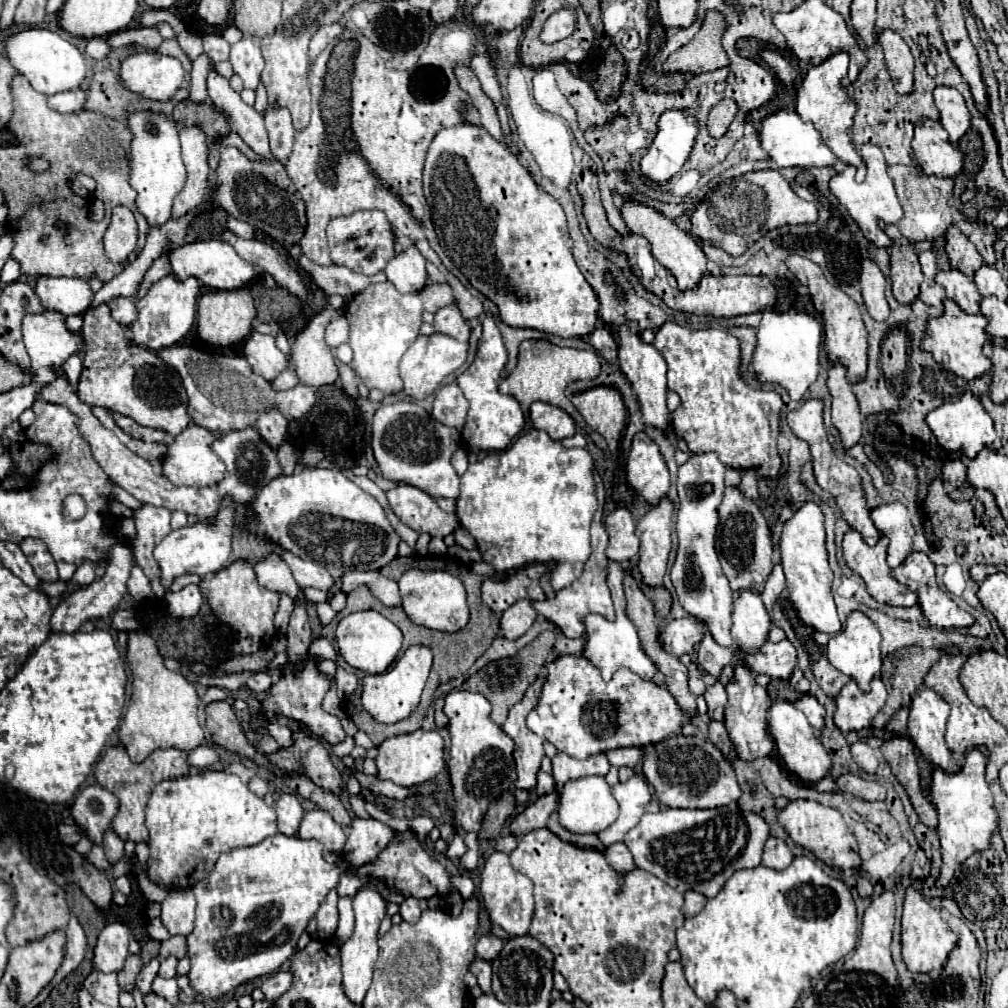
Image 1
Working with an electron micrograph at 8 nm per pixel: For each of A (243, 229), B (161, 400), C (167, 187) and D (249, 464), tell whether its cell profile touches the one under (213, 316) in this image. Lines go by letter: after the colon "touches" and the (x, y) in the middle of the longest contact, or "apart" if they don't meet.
A: apart
B: apart
C: apart
D: apart

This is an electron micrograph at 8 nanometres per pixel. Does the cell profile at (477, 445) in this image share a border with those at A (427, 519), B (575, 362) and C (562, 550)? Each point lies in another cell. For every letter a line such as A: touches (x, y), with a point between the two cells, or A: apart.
A: apart
B: touches (515, 400)
C: touches (509, 445)

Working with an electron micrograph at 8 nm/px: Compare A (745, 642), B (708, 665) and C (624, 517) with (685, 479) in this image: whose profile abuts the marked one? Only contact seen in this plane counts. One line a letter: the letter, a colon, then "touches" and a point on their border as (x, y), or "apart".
A: touches (730, 621)
B: touches (717, 642)
C: apart

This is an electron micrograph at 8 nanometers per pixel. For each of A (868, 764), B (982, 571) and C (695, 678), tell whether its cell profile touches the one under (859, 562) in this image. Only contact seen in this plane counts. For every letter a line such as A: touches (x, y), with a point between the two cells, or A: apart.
A: apart
B: apart
C: apart

